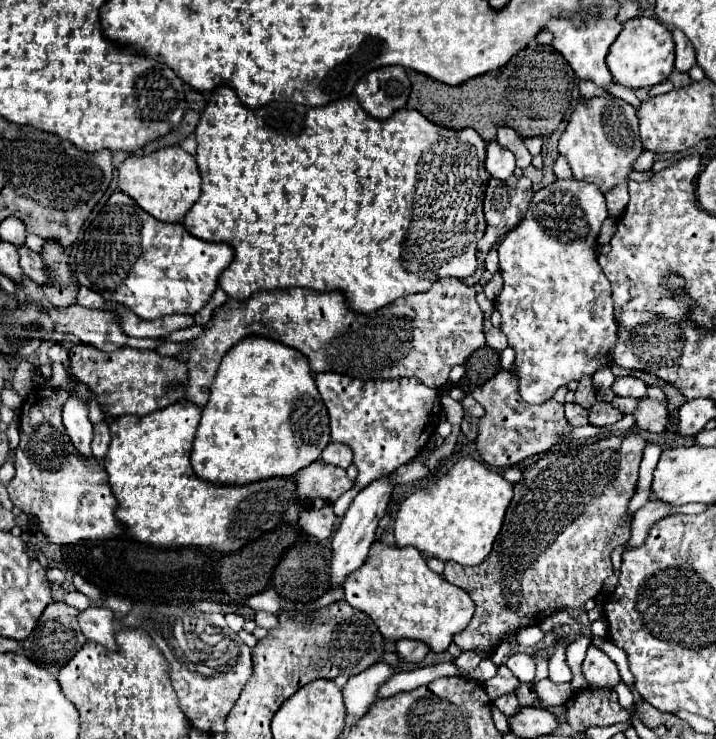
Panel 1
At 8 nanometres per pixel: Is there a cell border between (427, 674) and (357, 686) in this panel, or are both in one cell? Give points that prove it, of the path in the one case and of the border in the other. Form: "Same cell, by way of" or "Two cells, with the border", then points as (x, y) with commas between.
Two cells, with the border (378, 698), (381, 686), (383, 686), (383, 684), (386, 684), (393, 676), (395, 676), (395, 674), (399, 673)

